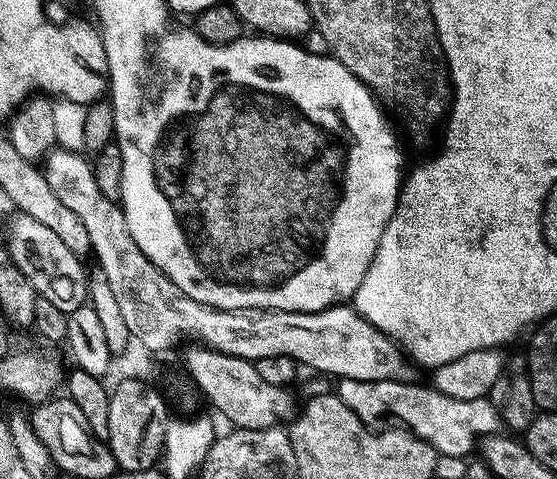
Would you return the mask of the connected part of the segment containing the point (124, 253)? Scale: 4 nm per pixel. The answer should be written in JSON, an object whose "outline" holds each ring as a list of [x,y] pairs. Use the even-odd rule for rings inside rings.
{"outline":[[[57,147],[46,156],[43,175],[58,199],[86,225],[98,268],[106,273],[131,336],[142,339],[148,348],[153,351],[172,349],[179,341],[184,341],[206,345],[253,363],[270,355],[286,355],[301,366],[309,365],[320,372],[317,374],[329,378],[417,380],[417,366],[404,350],[388,334],[371,325],[351,304],[337,303],[317,313],[291,313],[281,309],[215,309],[183,293],[140,250],[126,227],[123,208],[102,195],[95,168],[84,157],[79,152]]]}

